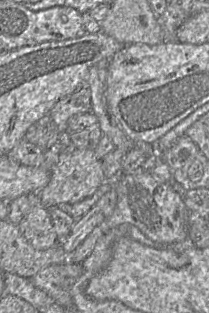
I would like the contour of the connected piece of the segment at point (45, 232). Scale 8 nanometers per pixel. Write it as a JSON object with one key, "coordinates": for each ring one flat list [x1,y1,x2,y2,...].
{"coordinates":[[35,205,19,223,18,228,37,250,47,250,59,244,47,208,42,205]]}

